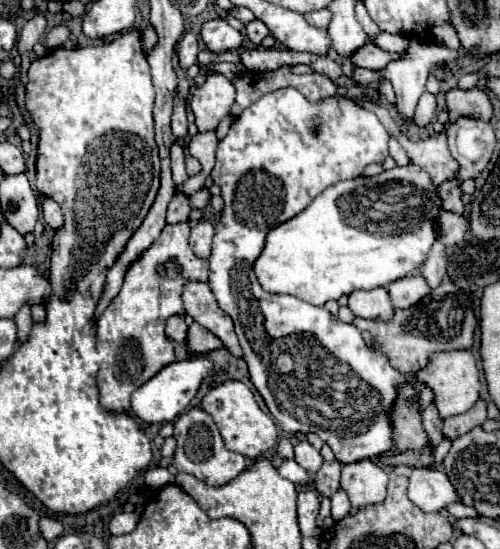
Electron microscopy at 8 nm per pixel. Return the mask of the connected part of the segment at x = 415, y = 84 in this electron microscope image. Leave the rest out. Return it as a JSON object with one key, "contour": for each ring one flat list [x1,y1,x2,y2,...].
{"contour":[[410,37,408,39,408,47,398,55,398,59,390,61,382,71,371,71,357,67,354,70,353,78,357,83,370,83,378,79,388,79,394,87,394,93,396,93,396,105,398,109,406,115,406,117,412,117,414,115,414,109,416,109,416,103,424,91,424,85,426,85,426,79,428,79,428,73,432,69,432,65,440,63,440,61,448,61,450,59,456,59,458,57,458,51,452,51,452,49,444,49,444,47,438,47,436,43,432,41,420,41,416,37]]}

